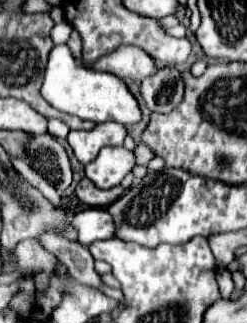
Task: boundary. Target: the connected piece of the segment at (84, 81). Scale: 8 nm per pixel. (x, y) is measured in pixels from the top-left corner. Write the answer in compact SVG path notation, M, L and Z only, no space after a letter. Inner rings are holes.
M67 45L53 47L47 69L45 69L45 81L41 87L41 95L55 109L69 113L69 115L77 115L93 123L117 121L121 125L135 125L141 121L141 109L137 105L137 99L127 89L125 81L121 81L113 73L101 73L101 71L77 67Z

